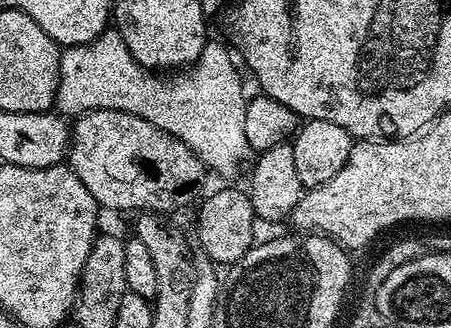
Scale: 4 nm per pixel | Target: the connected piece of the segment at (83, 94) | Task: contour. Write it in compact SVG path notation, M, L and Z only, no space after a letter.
M106 28L91 43L70 45L61 49L56 108L65 115L80 115L96 109L127 111L131 115L139 115L147 119L147 123L167 131L172 137L178 137L184 145L191 147L191 151L206 170L214 169L221 177L233 177L244 167L245 160L247 165L251 150L241 114L241 85L237 82L237 69L233 66L232 55L229 54L230 46L226 45L221 41L206 40L203 51L199 51L199 57L192 65L172 75L158 75L152 69L145 69L131 55L131 51L127 51L127 43L123 43L123 35L119 35L116 28Z

